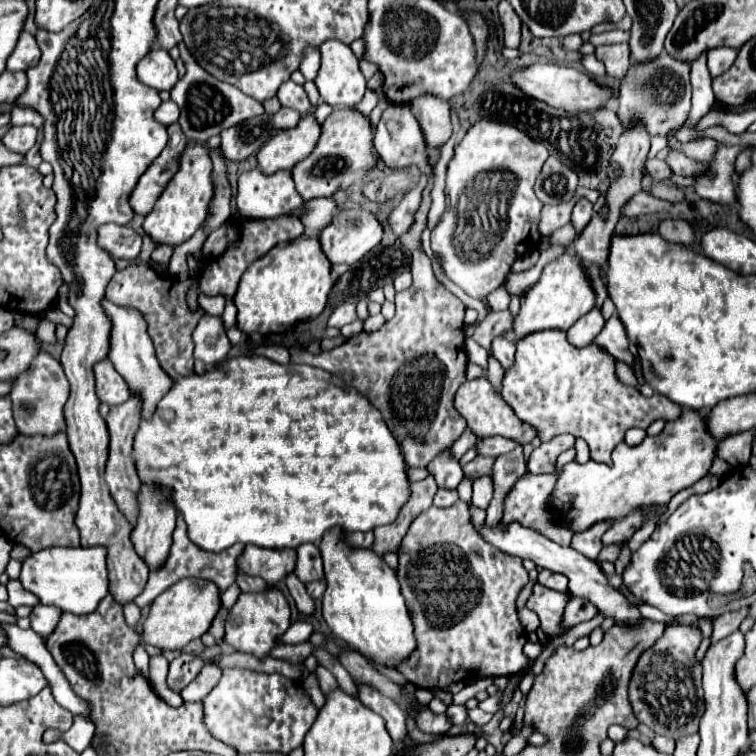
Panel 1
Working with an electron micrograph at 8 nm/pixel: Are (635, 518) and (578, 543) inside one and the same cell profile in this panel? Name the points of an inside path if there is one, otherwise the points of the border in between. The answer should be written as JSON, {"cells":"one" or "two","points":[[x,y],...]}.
{"cells":"two","points":[[603,546],[602,537],[604,536],[604,533],[606,533],[606,531],[612,526],[613,520]]}

